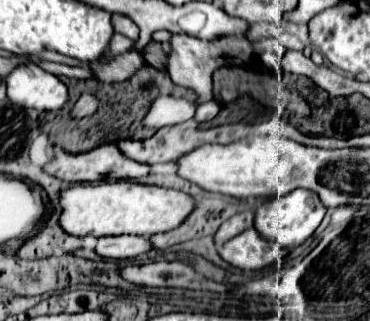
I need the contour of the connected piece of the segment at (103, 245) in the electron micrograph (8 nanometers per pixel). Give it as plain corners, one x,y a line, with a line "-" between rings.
106,236
98,238
96,254
104,258
134,258
150,250
150,242
144,236

